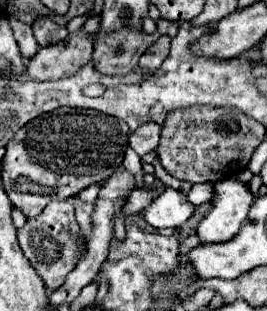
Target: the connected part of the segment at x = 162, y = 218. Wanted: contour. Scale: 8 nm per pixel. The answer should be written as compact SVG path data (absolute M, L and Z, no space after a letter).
M165 187L165 191L149 205L143 209L145 221L155 227L155 229L163 229L163 227L181 227L189 221L189 217L193 215L195 205L189 203L187 195L181 191L175 191L173 187Z

